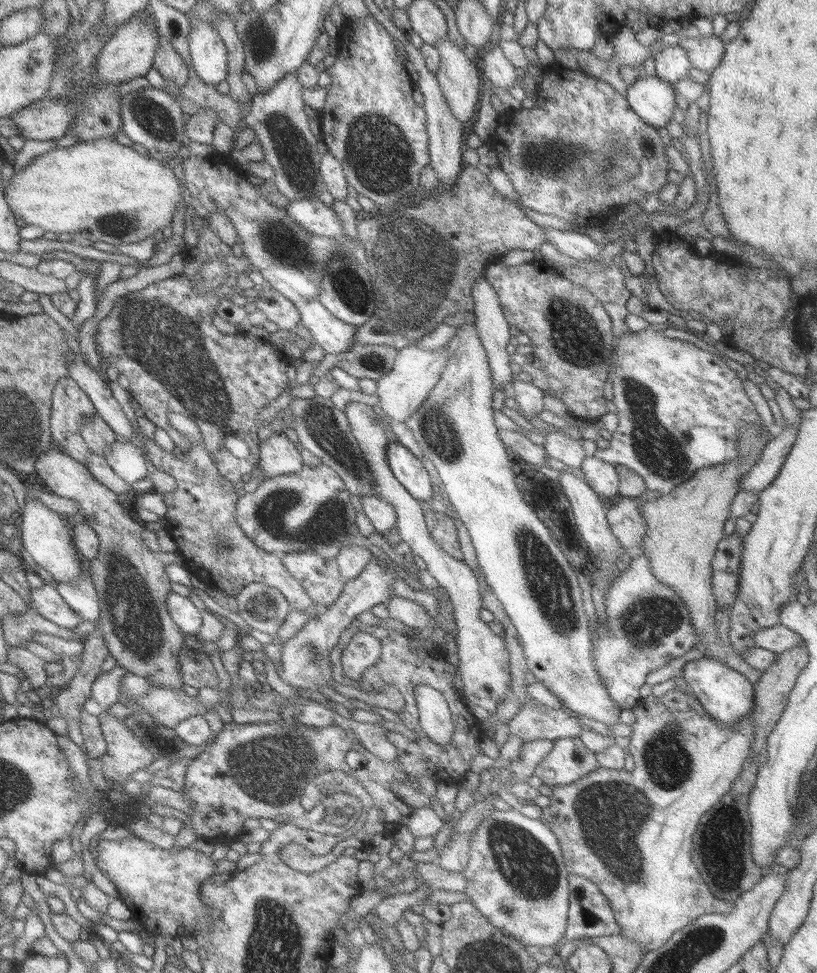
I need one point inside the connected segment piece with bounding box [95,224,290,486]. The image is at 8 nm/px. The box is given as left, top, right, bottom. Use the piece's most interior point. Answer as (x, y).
(146, 337)

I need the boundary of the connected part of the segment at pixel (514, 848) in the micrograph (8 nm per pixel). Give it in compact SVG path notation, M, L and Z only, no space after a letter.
M496 810L486 816L471 837L468 862L462 873L468 882L466 895L471 904L506 936L530 946L553 947L566 932L569 911L569 872L556 836L539 820L515 811Z

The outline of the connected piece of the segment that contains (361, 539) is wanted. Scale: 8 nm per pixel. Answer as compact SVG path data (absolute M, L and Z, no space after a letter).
M324 463L316 467L304 465L300 471L283 474L276 480L278 490L254 490L241 496L236 504L238 527L260 549L272 556L312 550L328 560L338 557L342 546L372 546L358 530L350 493L332 468Z

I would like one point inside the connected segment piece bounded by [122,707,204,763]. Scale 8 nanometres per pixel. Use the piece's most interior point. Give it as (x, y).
(161, 741)

